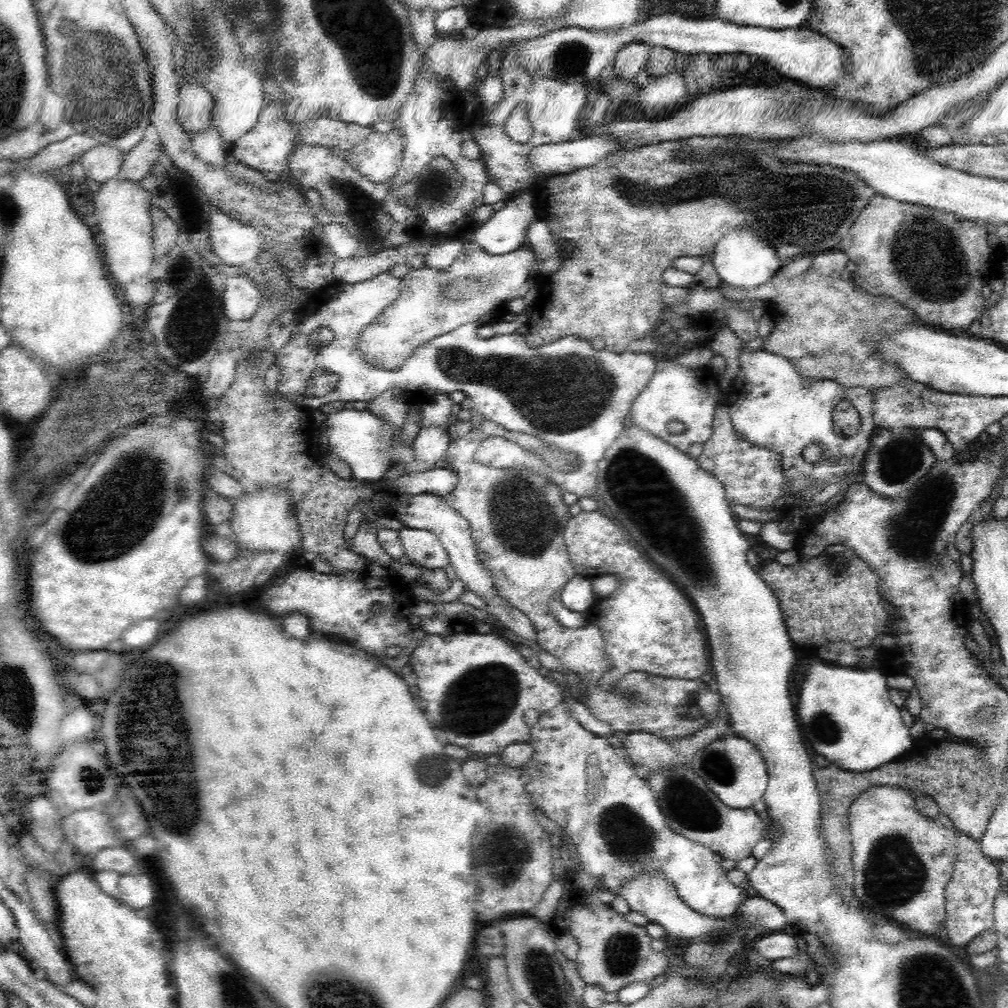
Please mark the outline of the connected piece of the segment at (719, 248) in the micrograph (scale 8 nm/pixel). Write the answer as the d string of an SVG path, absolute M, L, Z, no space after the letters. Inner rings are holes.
M750 228L728 230L728 234L718 240L712 262L722 282L732 284L734 288L758 288L758 284L766 284L766 280L770 280L778 270L782 270L776 250L770 248L764 238L760 240L760 234Z

